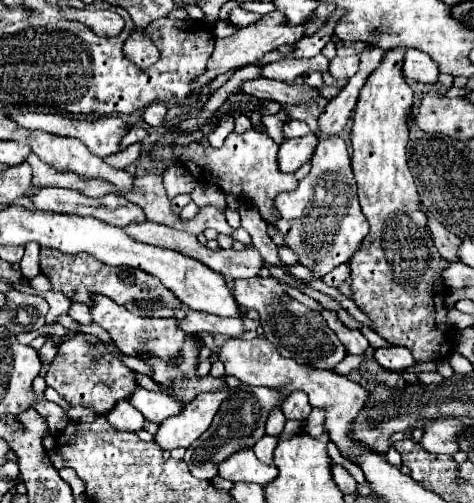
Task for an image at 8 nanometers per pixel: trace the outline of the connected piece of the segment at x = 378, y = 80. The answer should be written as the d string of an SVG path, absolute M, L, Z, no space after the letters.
M392 49L384 53L382 63L370 73L368 81L364 83L356 105L354 127L352 127L352 147L354 147L352 169L358 185L360 207L370 223L370 233L360 245L356 257L350 259L350 279L352 279L350 287L354 303L368 315L372 329L390 345L402 345L410 349L416 363L424 363L450 357L454 353L456 333L446 319L448 313L448 307L444 305L446 289L440 277L440 265L444 265L444 257L432 245L432 235L428 233L428 219L420 205L414 177L406 161L408 115L414 101L414 91L410 89L410 85L402 75L404 53L406 49Z

